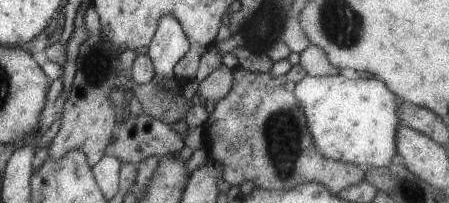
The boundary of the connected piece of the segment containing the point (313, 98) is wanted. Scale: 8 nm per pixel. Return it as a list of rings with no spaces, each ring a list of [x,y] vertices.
[[[307,74],[294,85],[293,93],[302,107],[315,147],[322,156],[344,164],[355,164],[368,171],[387,167],[397,156],[395,132],[400,123],[396,107],[400,101],[380,79]]]

